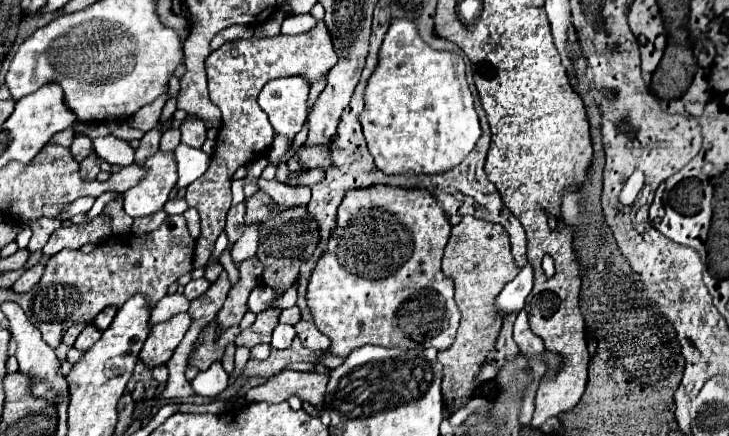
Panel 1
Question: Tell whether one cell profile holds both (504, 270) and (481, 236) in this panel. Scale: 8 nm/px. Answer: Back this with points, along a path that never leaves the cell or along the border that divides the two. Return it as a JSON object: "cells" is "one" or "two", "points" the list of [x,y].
{"cells":"one","points":[[499,263],[482,252]]}

